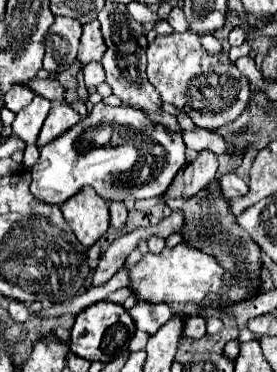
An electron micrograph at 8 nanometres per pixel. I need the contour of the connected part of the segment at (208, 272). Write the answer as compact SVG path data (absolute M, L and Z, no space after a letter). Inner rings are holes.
M177 244L175 248L163 250L157 254L147 254L137 262L137 266L131 268L131 288L135 290L137 300L147 302L179 302L179 304L203 304L207 294L215 296L215 304L221 302L223 286L225 286L225 268L203 250L197 250L193 246Z

